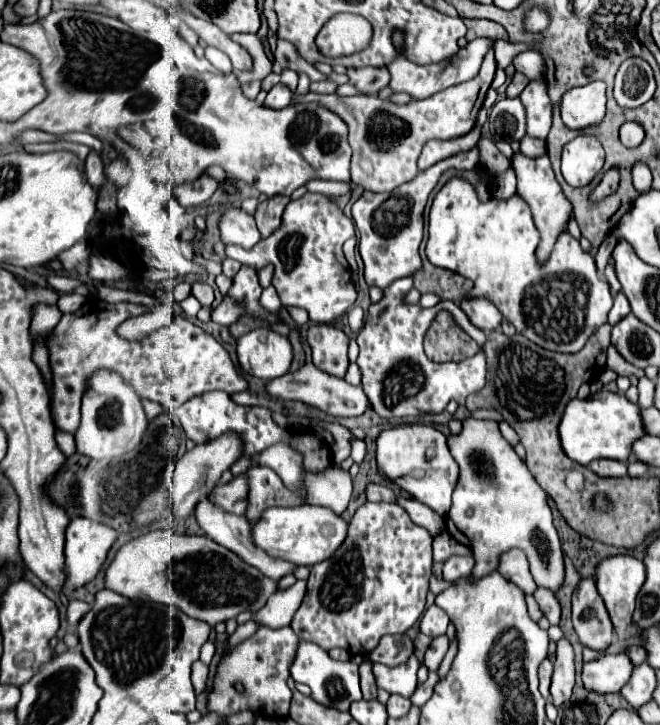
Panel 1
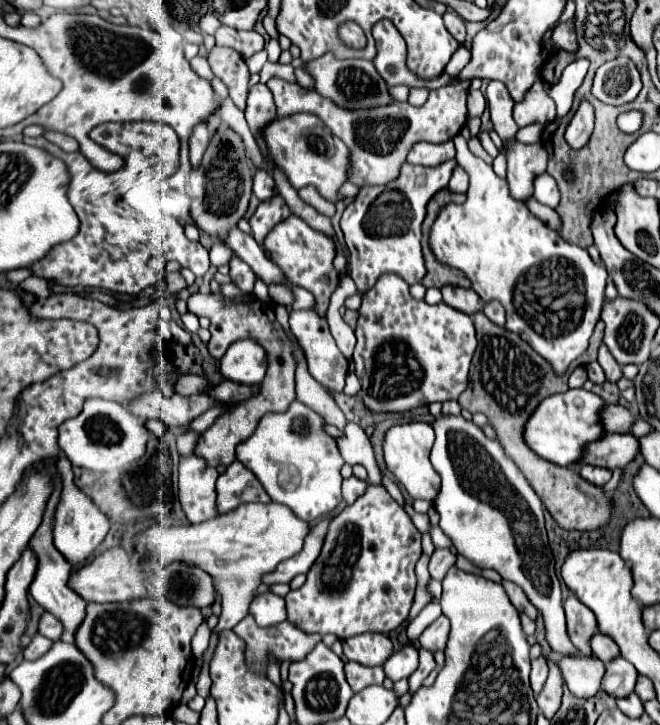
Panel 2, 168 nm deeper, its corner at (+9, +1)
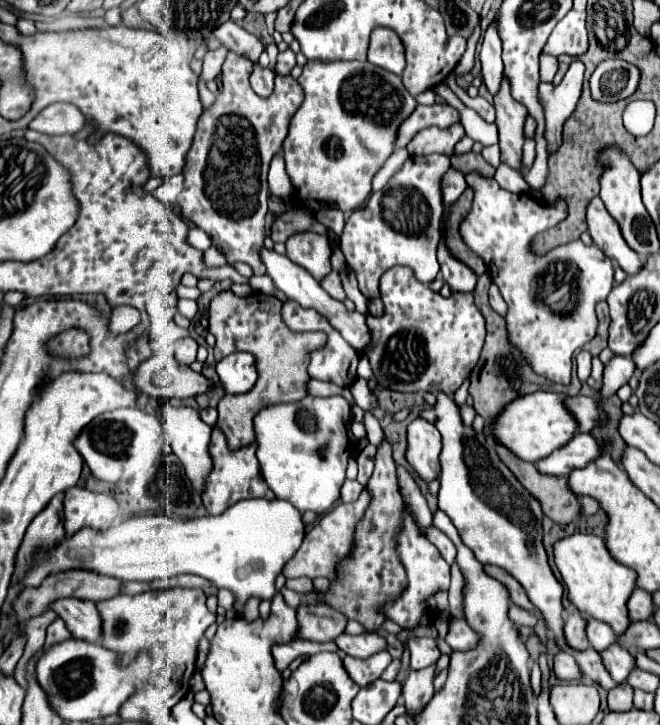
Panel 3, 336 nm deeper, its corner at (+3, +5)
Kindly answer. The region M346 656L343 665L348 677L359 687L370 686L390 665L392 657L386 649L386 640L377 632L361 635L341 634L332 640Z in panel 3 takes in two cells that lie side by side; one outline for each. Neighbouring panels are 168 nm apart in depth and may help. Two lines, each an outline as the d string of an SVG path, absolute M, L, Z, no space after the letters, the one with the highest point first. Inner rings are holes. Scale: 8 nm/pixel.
M367 631L361 635L341 634L332 640L339 650L355 658L369 658L377 651L386 649L386 640L377 632Z
M384 649L364 659L346 655L342 662L344 670L348 672L348 677L352 678L352 681L356 682L359 687L365 687L380 680L380 676L391 661L392 657L387 649Z

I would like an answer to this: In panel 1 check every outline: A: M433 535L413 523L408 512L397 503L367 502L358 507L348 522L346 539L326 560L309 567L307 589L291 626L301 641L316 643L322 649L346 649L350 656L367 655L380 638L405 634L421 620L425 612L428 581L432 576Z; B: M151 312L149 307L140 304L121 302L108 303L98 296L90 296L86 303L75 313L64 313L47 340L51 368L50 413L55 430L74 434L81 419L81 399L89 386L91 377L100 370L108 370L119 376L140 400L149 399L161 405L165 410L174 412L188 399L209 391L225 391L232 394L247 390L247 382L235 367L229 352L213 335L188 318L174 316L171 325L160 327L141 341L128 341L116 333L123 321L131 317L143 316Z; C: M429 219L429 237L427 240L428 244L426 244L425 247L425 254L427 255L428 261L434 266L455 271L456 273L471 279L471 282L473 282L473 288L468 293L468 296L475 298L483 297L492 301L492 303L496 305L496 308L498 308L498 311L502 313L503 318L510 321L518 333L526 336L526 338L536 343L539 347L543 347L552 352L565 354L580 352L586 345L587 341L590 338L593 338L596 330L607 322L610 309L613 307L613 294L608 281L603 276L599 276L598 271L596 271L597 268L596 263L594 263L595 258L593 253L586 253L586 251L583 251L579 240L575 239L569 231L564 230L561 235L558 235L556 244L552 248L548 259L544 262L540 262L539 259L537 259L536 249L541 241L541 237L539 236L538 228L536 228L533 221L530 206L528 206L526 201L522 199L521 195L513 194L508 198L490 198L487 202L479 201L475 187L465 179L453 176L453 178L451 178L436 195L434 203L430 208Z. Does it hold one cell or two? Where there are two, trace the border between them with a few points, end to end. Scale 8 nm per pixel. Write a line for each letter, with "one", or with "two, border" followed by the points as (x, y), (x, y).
A: one
B: one
C: one

